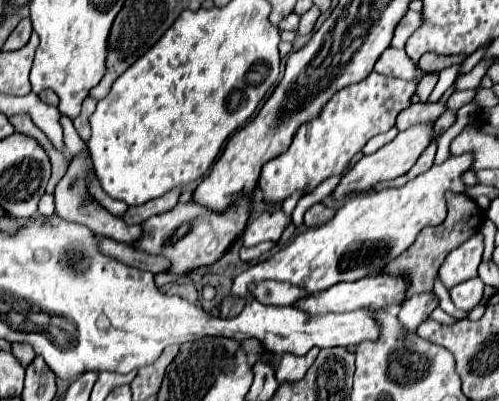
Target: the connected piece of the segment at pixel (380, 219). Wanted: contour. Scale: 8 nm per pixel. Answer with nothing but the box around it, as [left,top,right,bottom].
[231,155,471,301]

